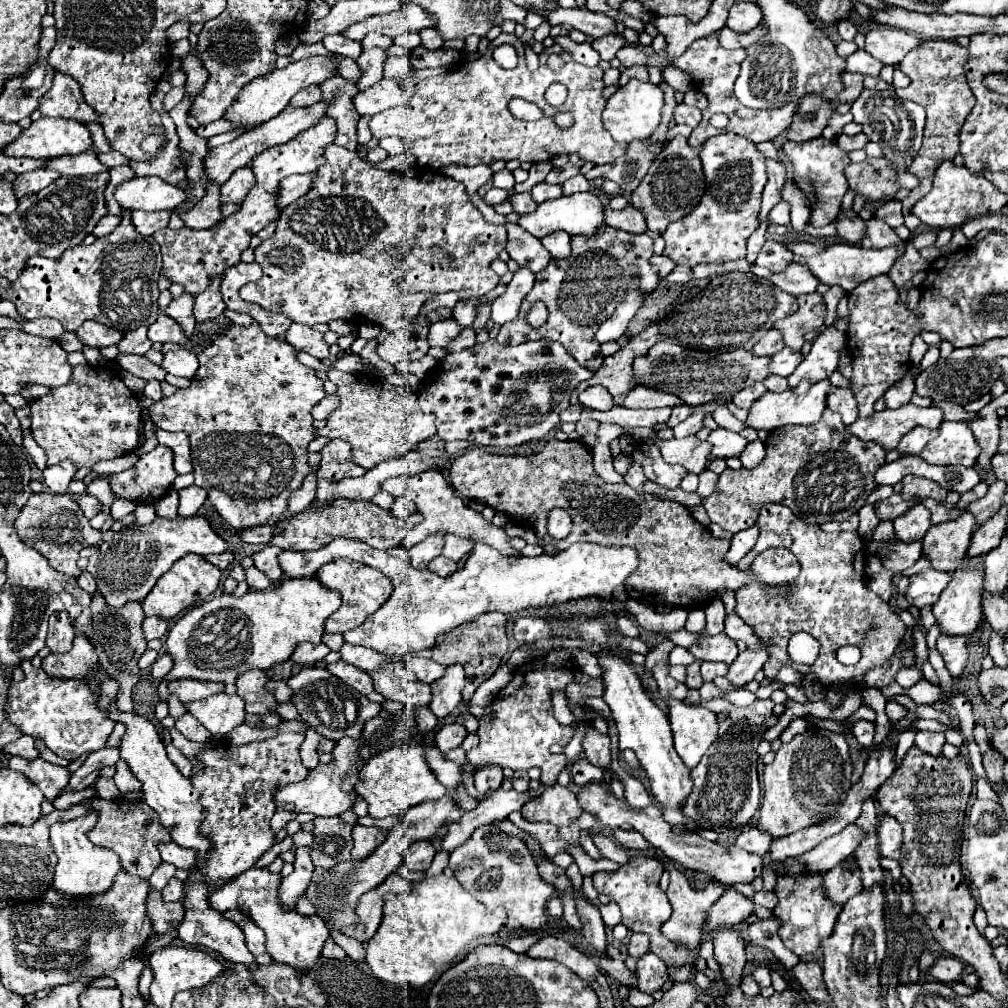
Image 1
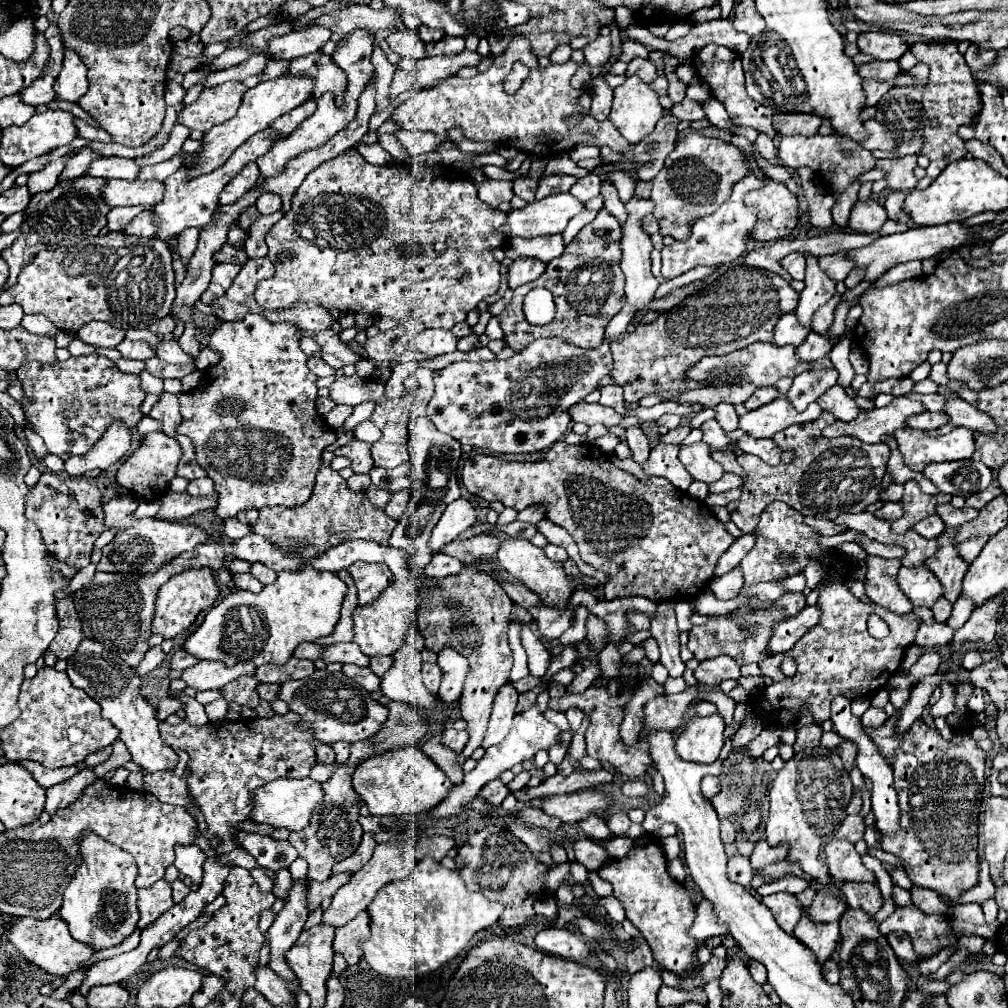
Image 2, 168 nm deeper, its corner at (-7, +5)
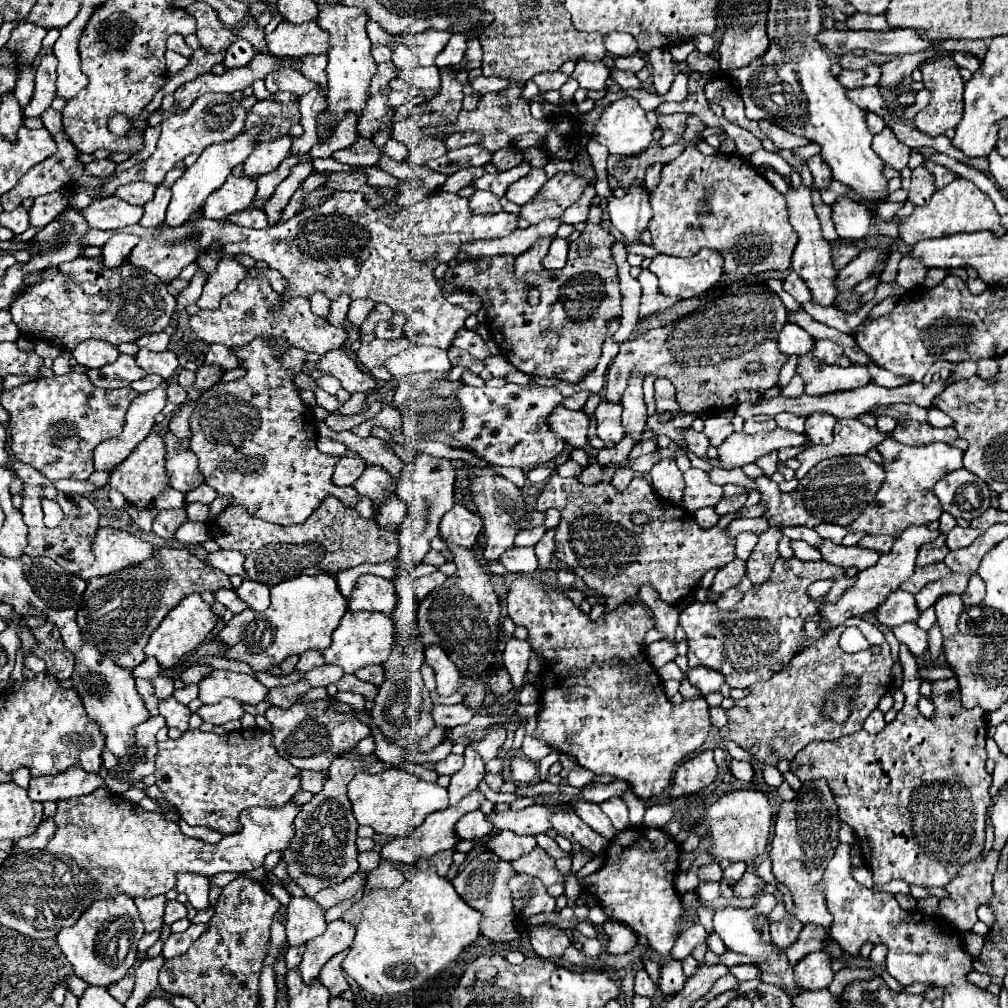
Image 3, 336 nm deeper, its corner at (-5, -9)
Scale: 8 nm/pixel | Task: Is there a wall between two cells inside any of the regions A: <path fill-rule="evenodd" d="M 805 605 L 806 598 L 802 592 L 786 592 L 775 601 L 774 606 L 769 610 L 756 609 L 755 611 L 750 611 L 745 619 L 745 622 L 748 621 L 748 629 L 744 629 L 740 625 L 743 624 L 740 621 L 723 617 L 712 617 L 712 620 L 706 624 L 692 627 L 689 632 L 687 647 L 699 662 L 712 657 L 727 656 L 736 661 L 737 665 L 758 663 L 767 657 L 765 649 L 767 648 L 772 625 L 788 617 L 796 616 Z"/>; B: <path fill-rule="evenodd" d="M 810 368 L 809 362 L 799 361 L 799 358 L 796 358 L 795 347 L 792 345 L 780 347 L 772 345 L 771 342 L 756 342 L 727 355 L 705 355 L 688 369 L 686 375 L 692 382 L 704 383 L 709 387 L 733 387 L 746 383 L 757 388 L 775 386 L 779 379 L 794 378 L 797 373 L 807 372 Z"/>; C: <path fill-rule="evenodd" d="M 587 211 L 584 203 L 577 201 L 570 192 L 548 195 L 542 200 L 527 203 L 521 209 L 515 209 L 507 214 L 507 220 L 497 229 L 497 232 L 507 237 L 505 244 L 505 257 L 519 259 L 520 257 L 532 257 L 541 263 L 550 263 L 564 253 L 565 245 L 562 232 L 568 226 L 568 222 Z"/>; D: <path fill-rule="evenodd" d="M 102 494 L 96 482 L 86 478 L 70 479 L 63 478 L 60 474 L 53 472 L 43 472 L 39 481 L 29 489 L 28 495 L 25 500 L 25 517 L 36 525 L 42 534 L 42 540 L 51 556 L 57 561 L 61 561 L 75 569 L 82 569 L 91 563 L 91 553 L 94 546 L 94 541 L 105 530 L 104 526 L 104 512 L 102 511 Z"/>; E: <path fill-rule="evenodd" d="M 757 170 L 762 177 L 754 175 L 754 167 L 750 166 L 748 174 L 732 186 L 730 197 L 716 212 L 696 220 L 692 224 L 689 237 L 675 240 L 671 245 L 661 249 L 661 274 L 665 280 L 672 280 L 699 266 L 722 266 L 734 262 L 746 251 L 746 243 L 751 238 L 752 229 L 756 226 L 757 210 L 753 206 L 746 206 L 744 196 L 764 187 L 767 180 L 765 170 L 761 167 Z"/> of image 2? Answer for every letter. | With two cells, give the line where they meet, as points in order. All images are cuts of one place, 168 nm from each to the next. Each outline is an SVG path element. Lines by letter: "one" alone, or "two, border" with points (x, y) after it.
A: one
B: one
C: two, border (560, 234), (554, 233), (530, 237), (511, 236), (507, 238)
D: one
E: one

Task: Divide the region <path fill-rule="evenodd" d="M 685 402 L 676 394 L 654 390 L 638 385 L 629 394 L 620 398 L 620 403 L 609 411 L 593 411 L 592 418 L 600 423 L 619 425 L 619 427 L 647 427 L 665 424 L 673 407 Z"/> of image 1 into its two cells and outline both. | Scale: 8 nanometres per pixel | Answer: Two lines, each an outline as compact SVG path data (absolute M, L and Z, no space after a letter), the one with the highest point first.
M638 385L629 394L620 398L620 404L630 409L652 409L679 407L684 405L685 402L676 394Z
M618 403L609 411L593 411L592 418L600 423L619 425L619 427L647 427L665 424L672 408L630 409Z

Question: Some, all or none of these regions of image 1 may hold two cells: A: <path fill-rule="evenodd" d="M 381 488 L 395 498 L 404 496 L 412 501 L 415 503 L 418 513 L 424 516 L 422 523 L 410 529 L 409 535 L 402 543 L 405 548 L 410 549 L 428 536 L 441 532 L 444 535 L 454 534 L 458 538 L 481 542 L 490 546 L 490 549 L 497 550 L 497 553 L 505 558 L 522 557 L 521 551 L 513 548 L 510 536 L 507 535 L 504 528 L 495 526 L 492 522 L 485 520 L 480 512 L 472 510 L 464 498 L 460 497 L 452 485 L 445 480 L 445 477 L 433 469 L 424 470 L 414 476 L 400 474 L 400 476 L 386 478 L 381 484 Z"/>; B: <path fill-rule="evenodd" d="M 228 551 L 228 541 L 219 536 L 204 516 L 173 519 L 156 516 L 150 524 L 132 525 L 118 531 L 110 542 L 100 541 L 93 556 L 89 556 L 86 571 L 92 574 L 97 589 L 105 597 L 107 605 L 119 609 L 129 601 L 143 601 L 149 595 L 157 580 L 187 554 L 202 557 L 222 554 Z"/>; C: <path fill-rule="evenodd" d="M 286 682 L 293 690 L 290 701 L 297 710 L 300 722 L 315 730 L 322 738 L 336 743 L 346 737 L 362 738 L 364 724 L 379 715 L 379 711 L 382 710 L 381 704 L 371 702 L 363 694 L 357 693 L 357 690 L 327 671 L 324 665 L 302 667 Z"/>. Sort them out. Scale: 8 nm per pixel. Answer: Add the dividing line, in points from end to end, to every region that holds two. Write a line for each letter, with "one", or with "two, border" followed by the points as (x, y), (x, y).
A: one
B: one
C: one

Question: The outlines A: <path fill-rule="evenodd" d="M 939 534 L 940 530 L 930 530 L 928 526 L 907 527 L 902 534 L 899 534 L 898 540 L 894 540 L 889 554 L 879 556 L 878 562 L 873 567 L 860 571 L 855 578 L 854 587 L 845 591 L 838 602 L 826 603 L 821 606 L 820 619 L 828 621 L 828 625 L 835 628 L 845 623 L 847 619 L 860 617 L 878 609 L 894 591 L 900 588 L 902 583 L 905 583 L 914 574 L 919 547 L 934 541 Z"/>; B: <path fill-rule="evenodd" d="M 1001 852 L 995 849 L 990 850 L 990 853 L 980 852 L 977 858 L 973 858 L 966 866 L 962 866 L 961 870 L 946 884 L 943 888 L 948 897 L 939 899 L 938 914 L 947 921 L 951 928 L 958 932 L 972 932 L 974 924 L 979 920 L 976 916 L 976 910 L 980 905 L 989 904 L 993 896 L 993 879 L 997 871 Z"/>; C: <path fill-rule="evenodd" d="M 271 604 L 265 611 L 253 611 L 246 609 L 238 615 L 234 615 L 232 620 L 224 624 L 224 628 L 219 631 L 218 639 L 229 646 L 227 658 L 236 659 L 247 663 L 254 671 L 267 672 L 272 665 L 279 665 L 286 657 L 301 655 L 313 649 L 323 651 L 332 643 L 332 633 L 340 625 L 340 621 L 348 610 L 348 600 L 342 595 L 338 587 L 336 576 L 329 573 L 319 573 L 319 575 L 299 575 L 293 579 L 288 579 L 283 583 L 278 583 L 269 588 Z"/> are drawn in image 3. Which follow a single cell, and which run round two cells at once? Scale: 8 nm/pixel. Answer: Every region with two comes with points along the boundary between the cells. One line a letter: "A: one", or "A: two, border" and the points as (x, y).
A: one
B: one
C: one

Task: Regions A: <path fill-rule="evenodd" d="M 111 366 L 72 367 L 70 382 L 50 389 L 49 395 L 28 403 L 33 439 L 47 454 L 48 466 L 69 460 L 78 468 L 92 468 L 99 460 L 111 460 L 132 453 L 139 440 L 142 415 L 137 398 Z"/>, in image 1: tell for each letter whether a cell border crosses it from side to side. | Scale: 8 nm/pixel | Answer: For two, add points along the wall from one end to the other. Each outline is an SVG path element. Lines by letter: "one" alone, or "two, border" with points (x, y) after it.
A: one

